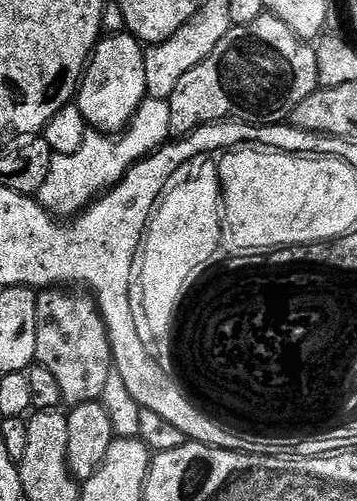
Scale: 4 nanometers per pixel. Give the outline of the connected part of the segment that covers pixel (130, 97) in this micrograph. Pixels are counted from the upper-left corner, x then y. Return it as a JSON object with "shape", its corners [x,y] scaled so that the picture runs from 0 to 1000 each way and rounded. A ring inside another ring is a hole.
{"shape":[[[356,64],[303,70],[269,90],[216,186],[221,218],[252,253],[303,267],[322,267],[347,261],[364,250],[364,240],[378,232],[392,204],[412,192],[403,102],[398,86]]]}

